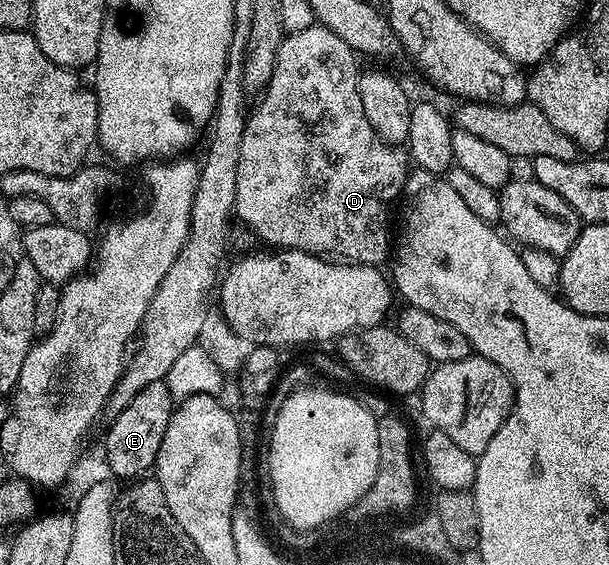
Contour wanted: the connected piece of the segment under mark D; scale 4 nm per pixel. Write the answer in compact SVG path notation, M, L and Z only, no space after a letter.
M322 25L290 32L277 49L273 73L258 96L259 104L250 108L241 137L234 209L237 219L239 215L240 221L257 238L272 243L272 248L309 251L353 263L388 262L393 231L391 235L387 206L403 195L409 159L402 150L384 143L369 125L361 106L358 61L357 52Z

